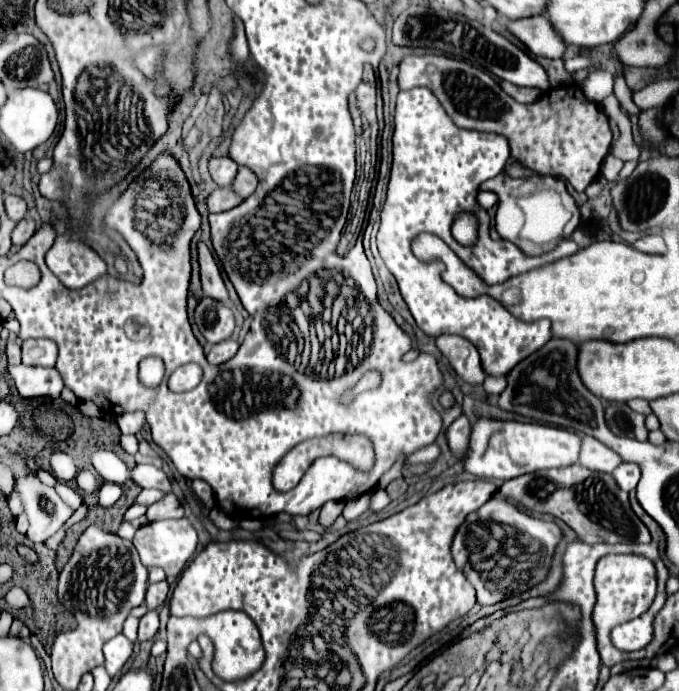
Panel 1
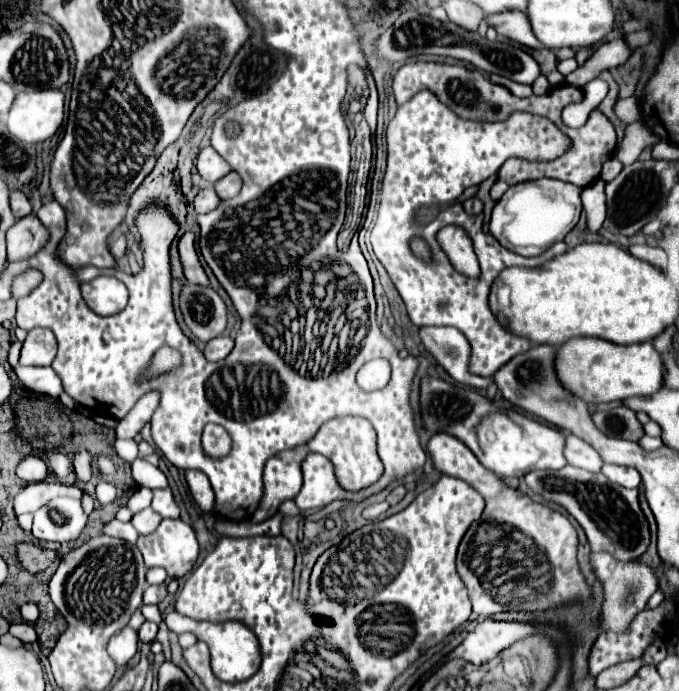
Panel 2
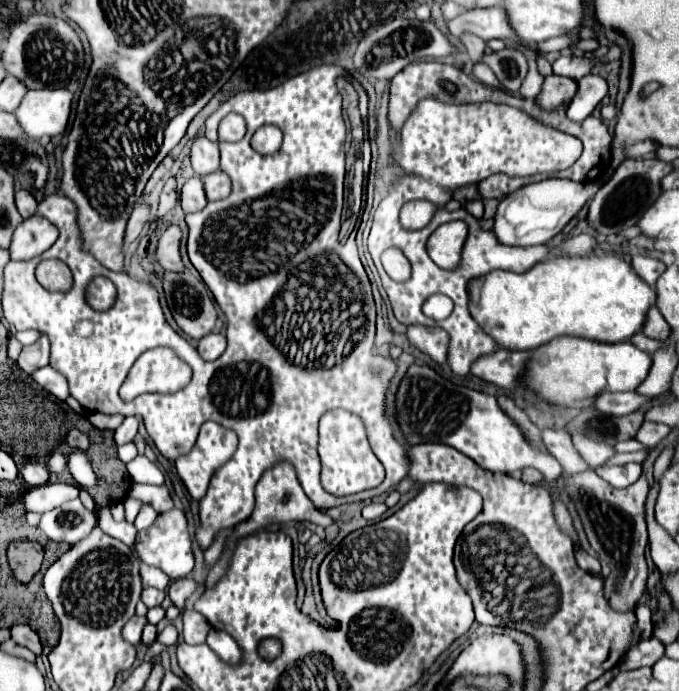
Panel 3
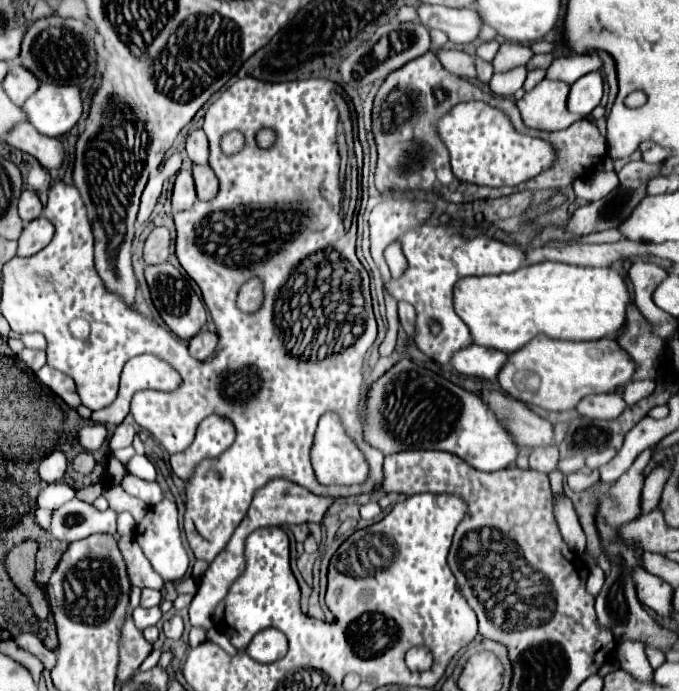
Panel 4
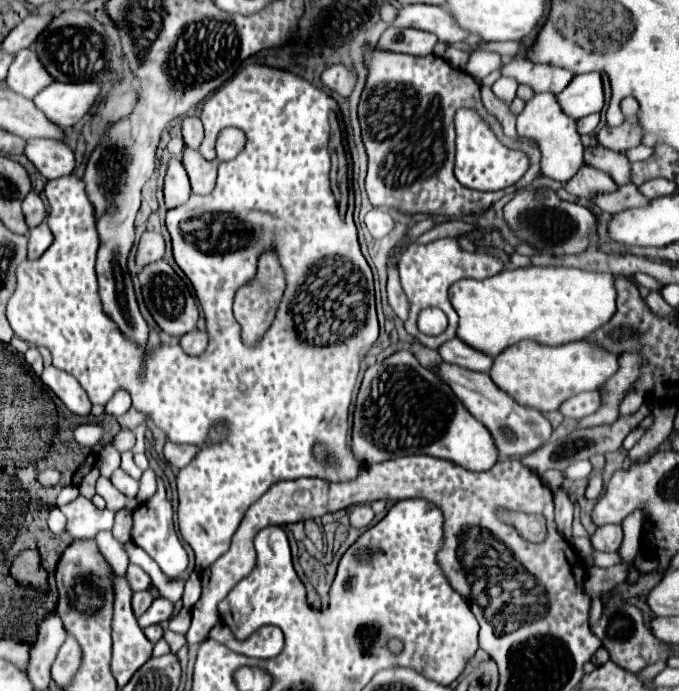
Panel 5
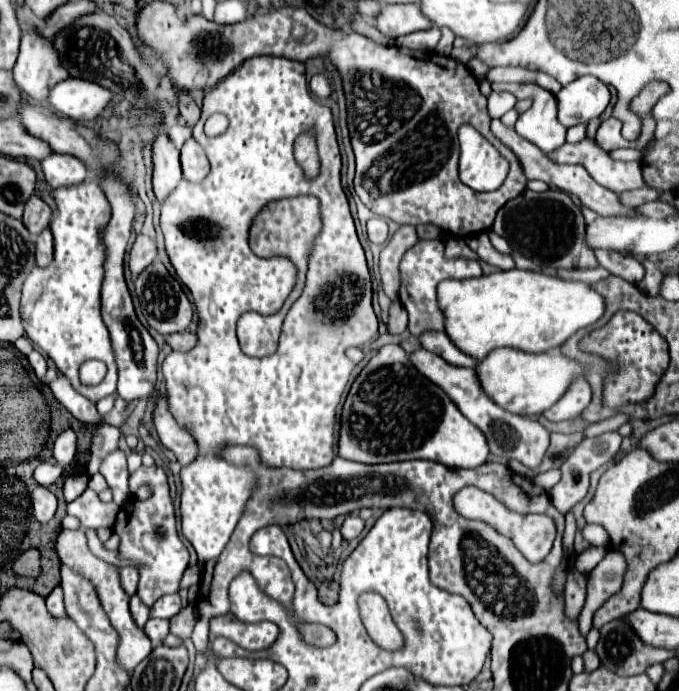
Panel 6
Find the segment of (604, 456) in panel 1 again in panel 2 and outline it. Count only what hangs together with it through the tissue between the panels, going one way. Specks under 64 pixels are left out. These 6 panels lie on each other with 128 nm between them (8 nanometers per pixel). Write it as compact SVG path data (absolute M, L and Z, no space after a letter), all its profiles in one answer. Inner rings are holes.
M568 434L566 436L564 456L566 456L568 464L578 466L578 468L584 468L588 472L600 472L602 466L604 466L604 462L600 460L600 454L588 442L580 440L574 434Z

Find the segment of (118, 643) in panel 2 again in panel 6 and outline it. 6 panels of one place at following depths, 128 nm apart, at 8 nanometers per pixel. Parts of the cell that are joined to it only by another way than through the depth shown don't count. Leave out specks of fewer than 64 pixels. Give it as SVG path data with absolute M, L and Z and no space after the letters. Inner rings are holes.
M178 594L162 596L152 606L152 618L172 618L174 614L180 612L180 608L182 608L182 604L180 604L180 596Z

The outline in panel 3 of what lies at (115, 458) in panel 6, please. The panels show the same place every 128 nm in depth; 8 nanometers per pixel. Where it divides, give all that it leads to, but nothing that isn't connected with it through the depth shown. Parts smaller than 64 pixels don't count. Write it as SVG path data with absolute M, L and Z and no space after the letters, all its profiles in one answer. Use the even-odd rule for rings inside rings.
M132 484L130 496L150 504L156 512L168 512L174 508L170 492L166 486L150 486L150 484Z

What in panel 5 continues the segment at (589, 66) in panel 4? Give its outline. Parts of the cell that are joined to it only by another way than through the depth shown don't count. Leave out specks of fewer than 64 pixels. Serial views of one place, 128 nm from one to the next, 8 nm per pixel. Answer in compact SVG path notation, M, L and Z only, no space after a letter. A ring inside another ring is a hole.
M522 56L514 58L508 66L504 66L502 74L516 78L520 84L532 86L534 92L554 92L554 94L562 92L576 76L572 70L550 64L536 64Z

